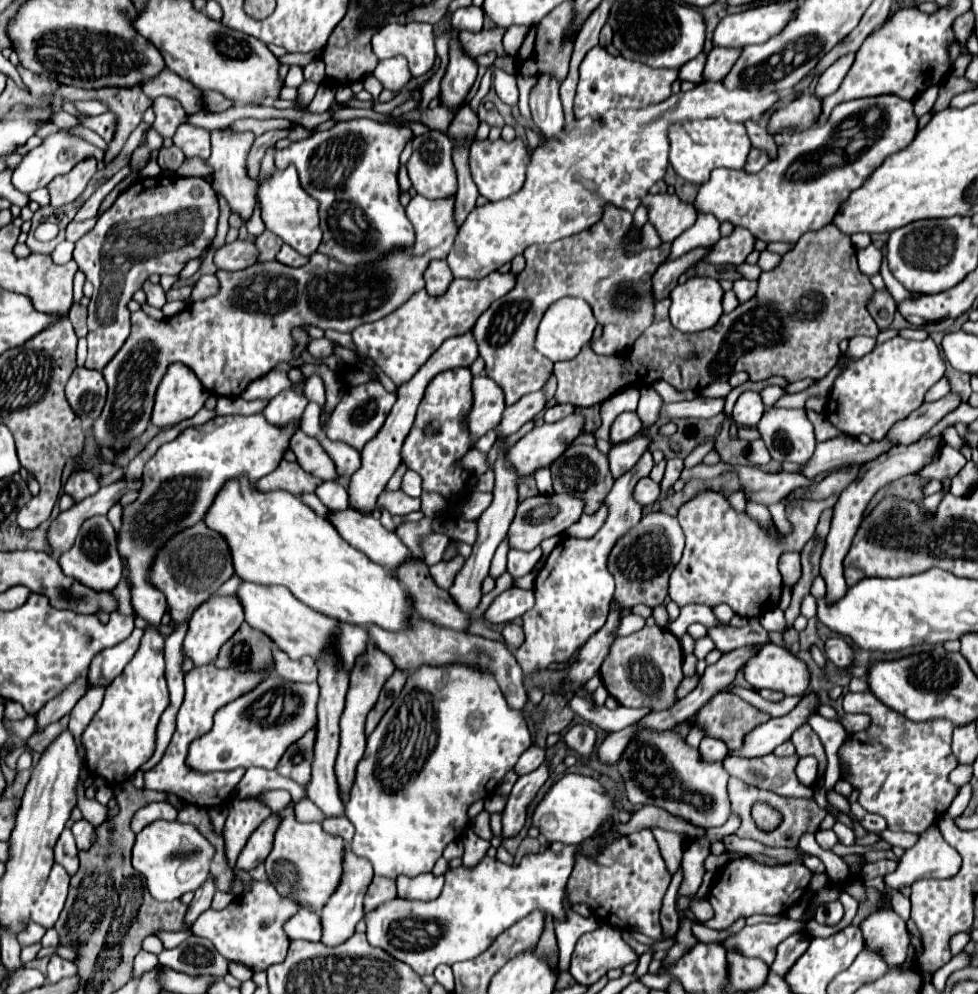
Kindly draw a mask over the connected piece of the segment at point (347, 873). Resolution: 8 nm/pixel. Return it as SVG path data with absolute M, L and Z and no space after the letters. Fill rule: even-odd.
M344 844L342 868L344 868L344 872L342 872L340 884L338 884L338 888L334 890L334 894L326 900L326 904L324 904L322 912L320 912L322 922L324 922L322 944L326 944L326 946L336 946L336 944L340 944L340 942L346 942L346 940L354 934L356 924L358 924L358 922L362 920L362 916L364 916L364 904L362 904L364 894L366 894L366 890L368 890L368 886L370 886L370 882L372 882L372 876L374 876L372 866L370 866L364 858L356 856L356 854L350 850L350 844Z

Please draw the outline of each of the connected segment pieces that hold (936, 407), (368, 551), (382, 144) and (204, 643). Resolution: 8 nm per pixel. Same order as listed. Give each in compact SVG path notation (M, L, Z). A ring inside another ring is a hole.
M948 392L944 398L936 402L926 402L916 412L912 412L904 422L898 422L890 430L890 438L898 440L898 444L914 444L920 440L934 424L938 424L948 412L956 410L960 406L962 398L956 392Z
M346 508L332 510L328 520L348 544L364 552L374 564L396 570L400 562L410 556L410 550L400 542L400 538L388 532L380 520L374 520L372 516L362 516L356 514L356 510Z
M356 118L356 120L338 122L330 130L316 132L314 136L300 142L292 142L288 148L282 148L276 152L276 158L274 158L276 170L284 170L288 164L294 164L298 170L300 184L320 204L318 214L320 214L320 226L324 230L324 238L318 252L334 256L346 266L358 266L362 262L374 262L394 248L412 246L414 228L408 222L404 208L398 200L400 188L396 180L400 152L404 150L410 138L412 138L412 130L408 130L406 126L382 124L368 118Z
M224 596L224 598L212 598L204 602L190 618L188 632L182 642L184 656L190 658L194 666L204 666L204 664L214 662L220 646L240 628L242 622L244 622L244 610L240 610L240 602L236 602L236 598Z

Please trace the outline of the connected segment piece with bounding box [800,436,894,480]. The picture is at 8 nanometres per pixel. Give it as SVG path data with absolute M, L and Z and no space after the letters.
M836 436L818 444L816 454L810 458L808 464L802 466L800 474L812 480L816 474L820 474L820 470L830 470L842 464L866 464L868 460L874 460L880 454L888 452L892 446L894 442L890 438L884 438L880 442L870 442L868 446L864 446L856 438Z

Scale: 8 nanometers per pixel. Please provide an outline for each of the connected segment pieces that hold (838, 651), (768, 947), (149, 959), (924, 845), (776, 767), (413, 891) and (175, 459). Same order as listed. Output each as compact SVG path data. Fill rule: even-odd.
M830 638L826 640L826 646L824 646L824 654L826 658L840 666L840 668L846 668L854 662L854 650L842 640L842 638Z
M782 918L776 924L756 924L756 926L744 926L734 936L726 938L724 944L728 946L740 946L740 950L752 958L762 958L768 966L774 962L776 946L788 938L790 934L806 930L806 924Z
M138 952L138 954L136 954L136 958L134 958L132 978L138 978L138 976L142 976L142 974L150 972L156 964L158 964L156 954L150 954L150 952Z
M934 824L920 834L918 842L904 852L898 868L886 874L886 886L910 886L918 878L952 878L960 870L960 854L942 838Z
M768 754L764 758L726 758L724 768L730 776L744 780L746 784L772 790L780 796L798 796L798 798L812 798L814 790L806 788L798 782L794 768L800 756L776 756Z
M420 874L416 878L398 876L396 878L396 890L398 898L404 900L432 900L440 894L440 888L444 886L444 876L434 874Z
M264 414L216 416L204 426L186 428L174 442L164 444L154 454L146 464L146 468L152 468L152 478L148 478L148 486L140 490L138 500L124 508L122 532L118 538L118 550L128 560L128 570L124 574L132 580L132 604L136 616L146 618L150 624L160 624L166 612L164 594L146 582L148 558L156 554L156 546L172 538L172 534L200 522L204 510L212 504L216 490L220 490L228 478L248 474L250 482L256 482L274 472L298 428L300 420L292 420L286 426L274 426Z

